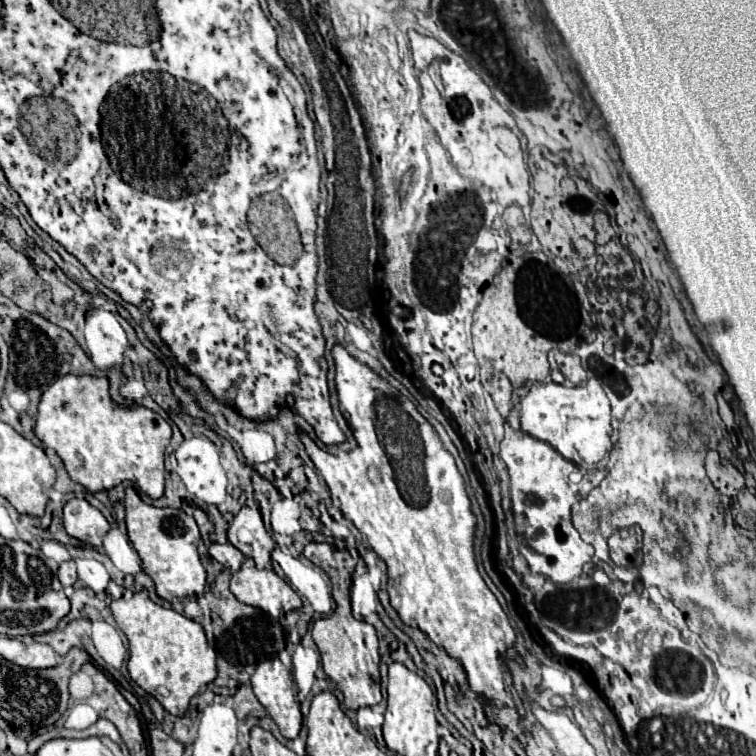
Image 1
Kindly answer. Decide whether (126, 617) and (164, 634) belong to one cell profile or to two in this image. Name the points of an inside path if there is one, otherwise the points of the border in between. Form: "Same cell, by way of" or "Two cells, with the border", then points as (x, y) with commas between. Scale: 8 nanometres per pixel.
Same cell, by way of (144, 625)

